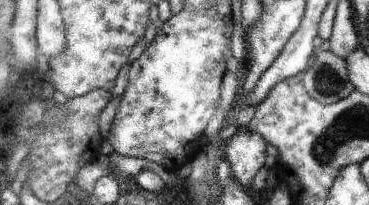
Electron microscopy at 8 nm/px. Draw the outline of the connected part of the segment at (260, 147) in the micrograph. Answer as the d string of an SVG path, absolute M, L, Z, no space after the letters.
M238 128L227 145L223 158L231 164L233 179L241 185L249 187L264 166L266 160L266 142L258 132L251 132L248 128Z

